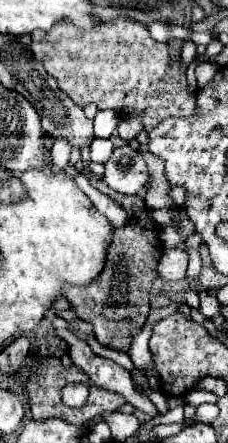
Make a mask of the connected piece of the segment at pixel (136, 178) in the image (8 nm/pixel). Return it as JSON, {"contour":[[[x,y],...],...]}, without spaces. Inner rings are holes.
{"contour":[[[122,146],[114,150],[112,160],[106,162],[104,182],[122,194],[138,194],[150,180],[148,166],[138,150],[132,146]]]}

